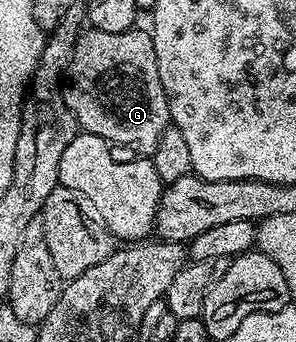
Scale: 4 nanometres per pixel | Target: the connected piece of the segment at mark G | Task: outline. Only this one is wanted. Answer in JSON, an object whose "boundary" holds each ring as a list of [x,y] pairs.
{"boundary":[[[135,26],[120,34],[108,34],[87,27],[74,47],[64,91],[81,131],[96,134],[114,146],[139,144],[153,150],[171,118],[156,66],[154,37],[140,29]]]}

